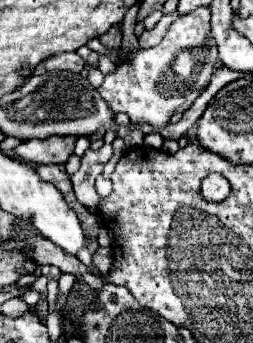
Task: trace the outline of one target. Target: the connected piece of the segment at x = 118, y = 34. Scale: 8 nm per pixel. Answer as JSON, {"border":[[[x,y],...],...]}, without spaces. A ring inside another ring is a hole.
{"border":[[[112,26],[106,34],[102,34],[102,38],[98,38],[104,46],[108,48],[120,48],[122,42],[122,26]]]}

